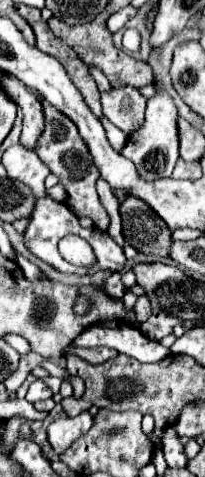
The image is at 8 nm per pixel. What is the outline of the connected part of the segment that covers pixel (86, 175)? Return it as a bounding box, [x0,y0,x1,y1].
[35,99,111,231]

